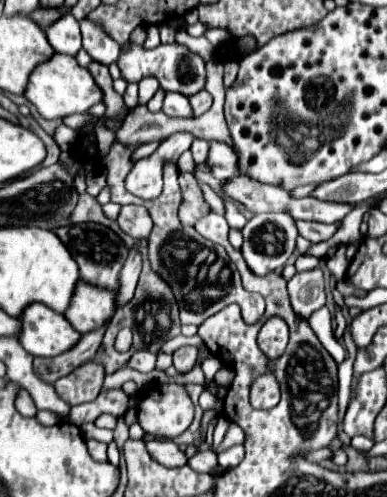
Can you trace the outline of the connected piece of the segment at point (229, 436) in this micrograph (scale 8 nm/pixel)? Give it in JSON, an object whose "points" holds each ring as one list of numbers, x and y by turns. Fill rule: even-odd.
{"points":[[230,423,230,427,228,427,228,431,224,435,224,441,220,443,218,451,224,451,224,449,228,449,232,445,242,445,242,443,244,443,244,431,238,425]]}

